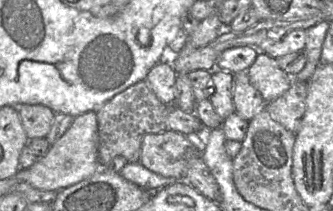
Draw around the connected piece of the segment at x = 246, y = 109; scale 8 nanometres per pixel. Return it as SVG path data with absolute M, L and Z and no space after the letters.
M247 72L234 74L233 102L235 112L248 122L267 104L250 82Z

